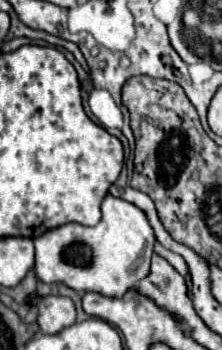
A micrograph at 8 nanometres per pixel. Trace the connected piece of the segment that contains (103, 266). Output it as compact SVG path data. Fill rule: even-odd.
M108 194L102 202L102 218L96 226L68 224L34 238L34 270L42 282L64 282L74 290L118 298L148 274L154 242L154 230L150 228L146 214L134 204Z

